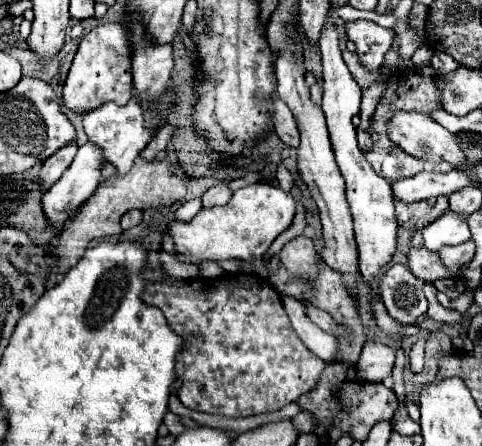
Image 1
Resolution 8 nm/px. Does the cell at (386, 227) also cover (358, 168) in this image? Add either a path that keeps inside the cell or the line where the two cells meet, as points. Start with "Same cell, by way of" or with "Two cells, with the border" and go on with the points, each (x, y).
Same cell, by way of (364, 202)

